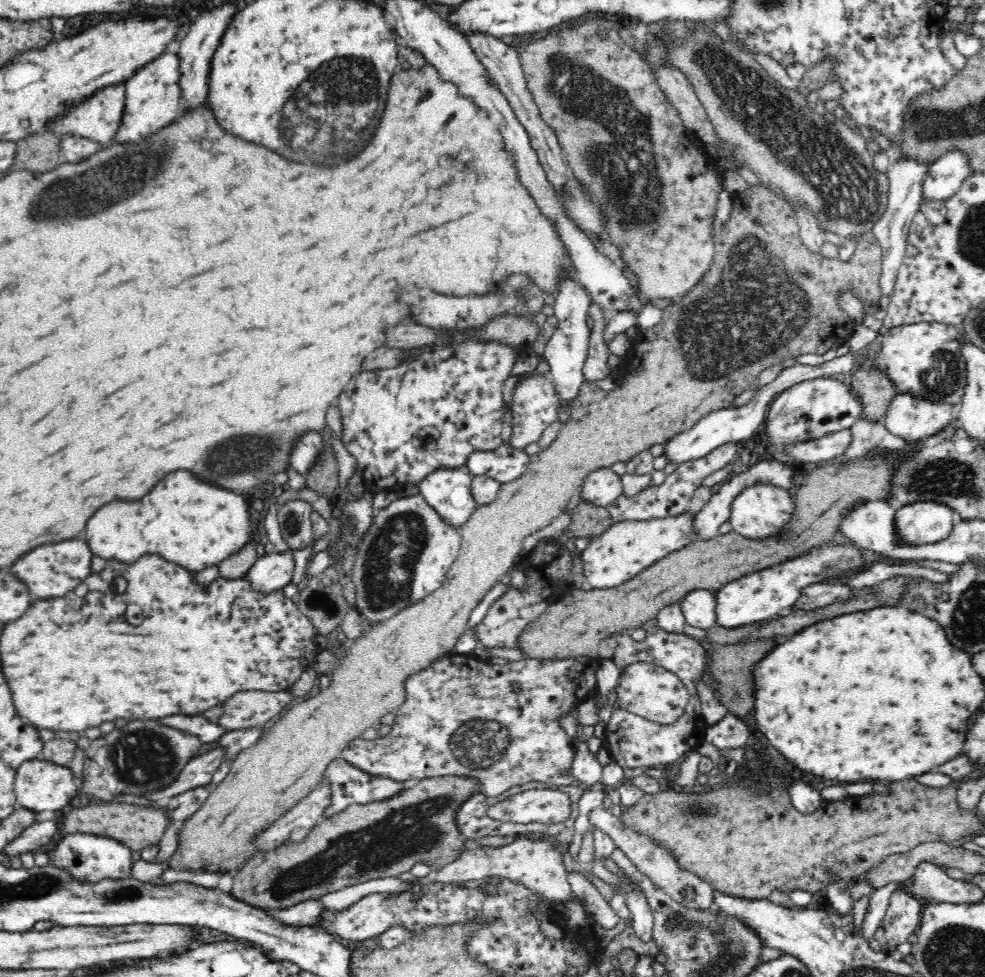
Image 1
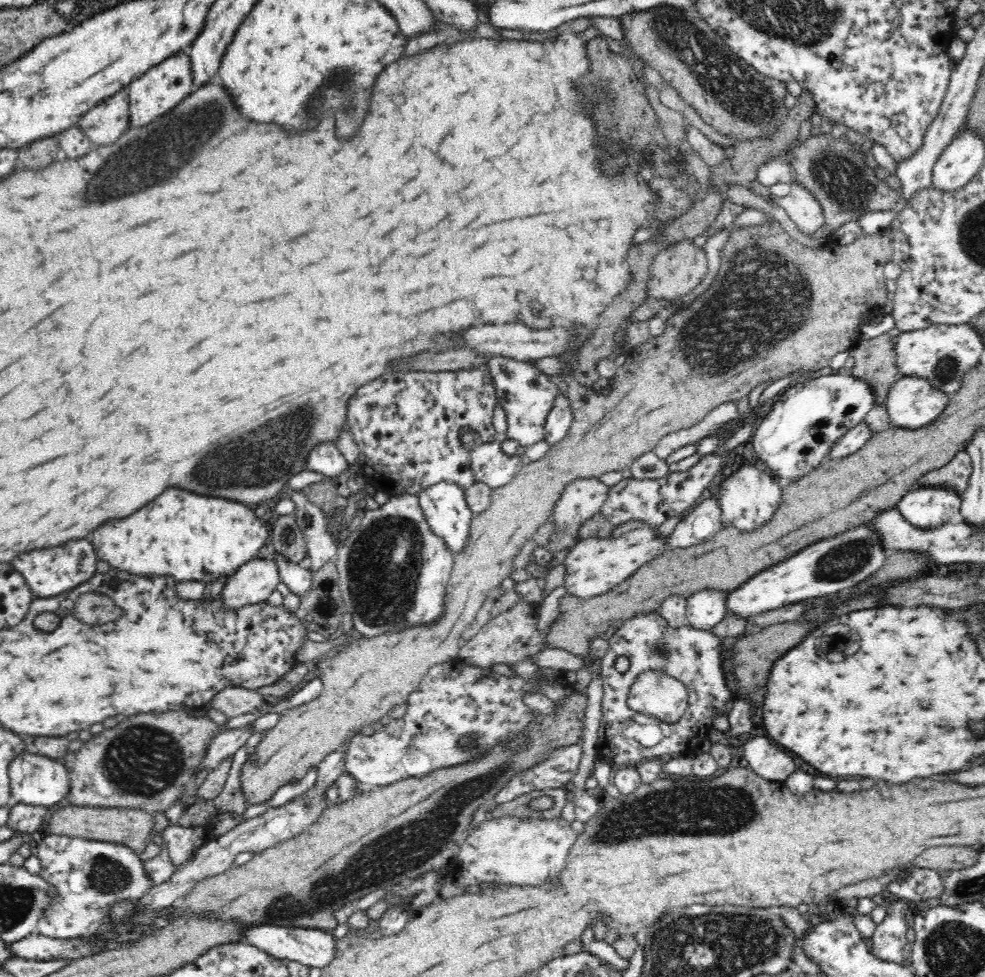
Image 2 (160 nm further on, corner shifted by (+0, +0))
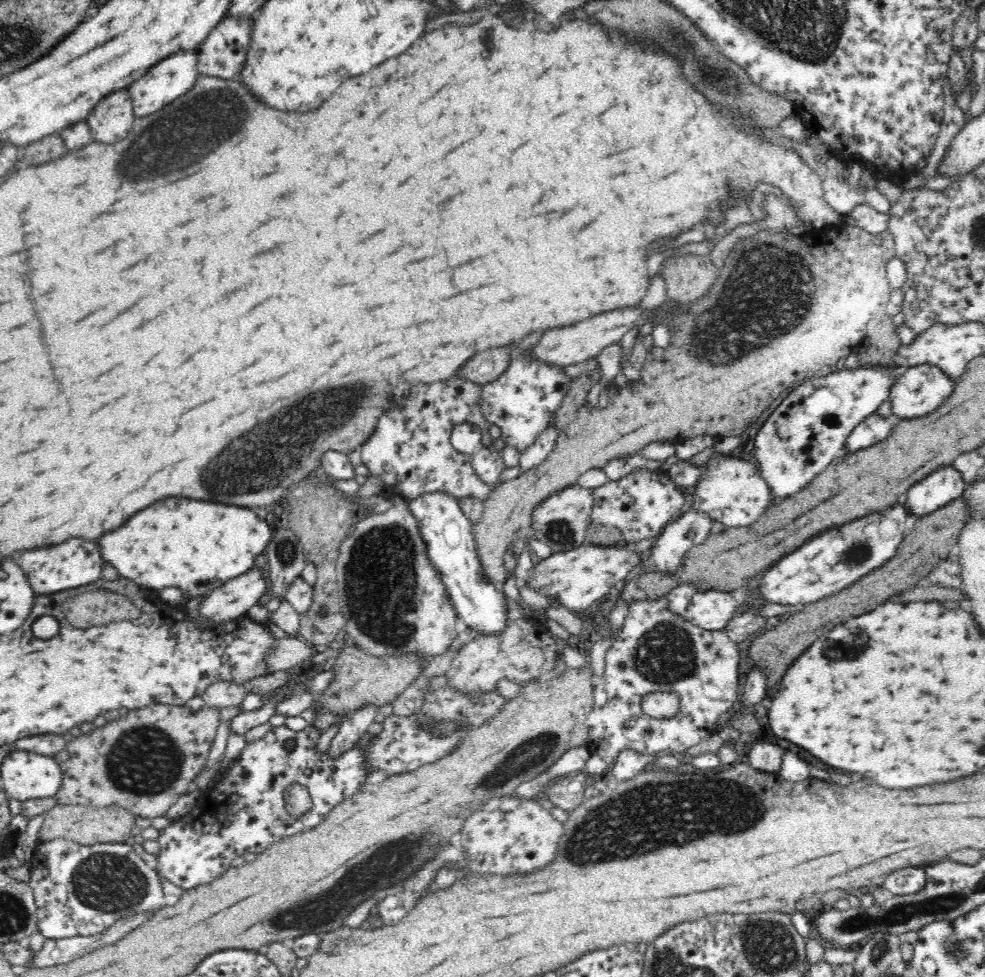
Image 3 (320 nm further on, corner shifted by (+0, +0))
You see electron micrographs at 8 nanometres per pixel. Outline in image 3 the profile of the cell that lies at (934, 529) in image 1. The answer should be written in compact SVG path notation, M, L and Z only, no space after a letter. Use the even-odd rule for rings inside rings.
M953 463L940 466L907 490L903 499L905 506L918 517L934 512L950 500L963 496L964 481Z

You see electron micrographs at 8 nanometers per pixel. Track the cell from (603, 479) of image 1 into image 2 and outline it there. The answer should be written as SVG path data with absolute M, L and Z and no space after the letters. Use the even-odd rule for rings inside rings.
M597 477L576 479L565 486L562 494L558 496L554 508L552 508L552 514L550 514L554 528L552 534L548 537L545 548L552 557L563 550L570 550L574 546L572 544L578 542L579 528L591 516L600 513L604 500L608 498L608 488L609 486L603 484Z

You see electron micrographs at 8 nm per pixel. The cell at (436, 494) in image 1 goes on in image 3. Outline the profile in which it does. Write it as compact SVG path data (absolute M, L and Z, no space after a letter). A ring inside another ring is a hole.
M444 492L426 493L407 500L406 507L418 523L420 537L426 545L428 561L438 571L438 577L446 587L446 595L456 616L467 628L474 630L476 636L499 635L514 614L508 608L508 599L502 588L490 582L483 571L472 523L462 513L458 500Z

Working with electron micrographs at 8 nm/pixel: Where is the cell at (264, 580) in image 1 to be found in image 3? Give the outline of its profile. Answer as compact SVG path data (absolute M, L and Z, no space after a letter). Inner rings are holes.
M252 568L248 572L242 573L242 576L226 581L222 586L204 595L202 600L200 600L200 604L198 604L199 618L203 618L206 621L214 621L217 625L237 619L239 616L246 614L258 602L263 602L266 588L268 588L268 580L264 580L260 570Z

